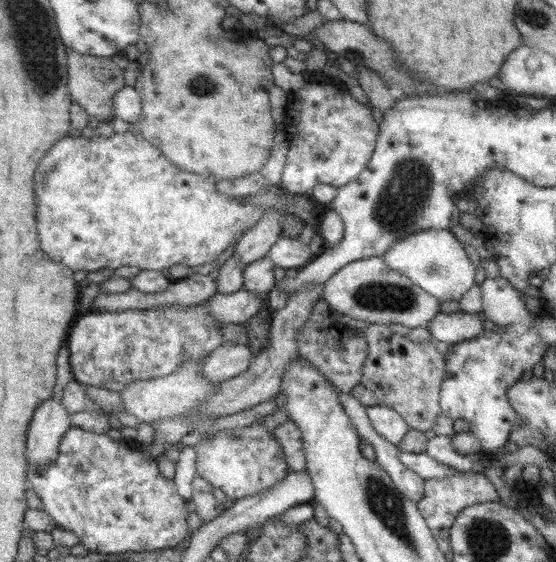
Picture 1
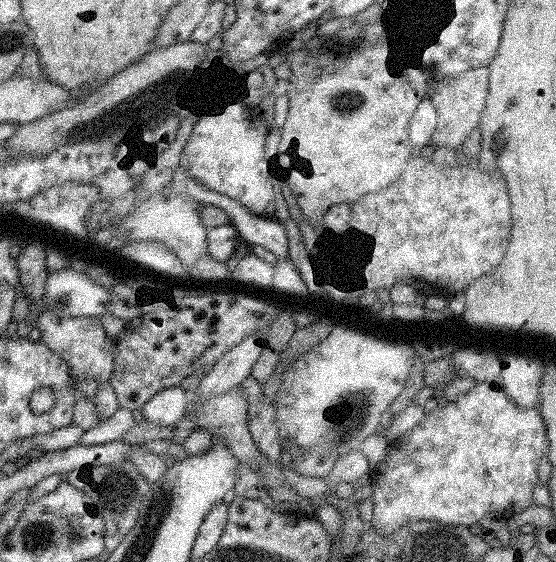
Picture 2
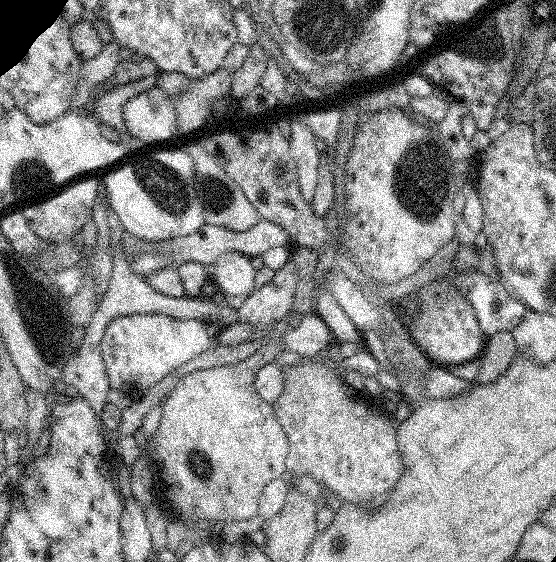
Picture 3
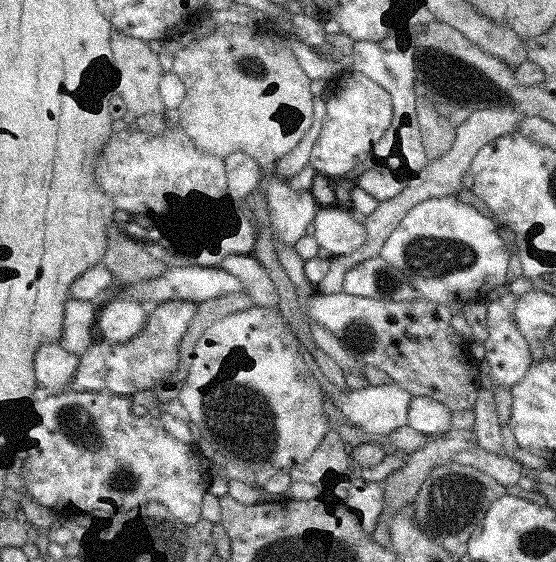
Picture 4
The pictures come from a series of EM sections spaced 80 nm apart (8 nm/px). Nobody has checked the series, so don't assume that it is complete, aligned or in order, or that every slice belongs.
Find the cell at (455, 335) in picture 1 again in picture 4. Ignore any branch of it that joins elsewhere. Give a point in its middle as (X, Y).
(536, 312)

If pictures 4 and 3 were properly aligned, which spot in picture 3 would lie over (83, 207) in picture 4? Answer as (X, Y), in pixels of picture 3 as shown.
(416, 456)

